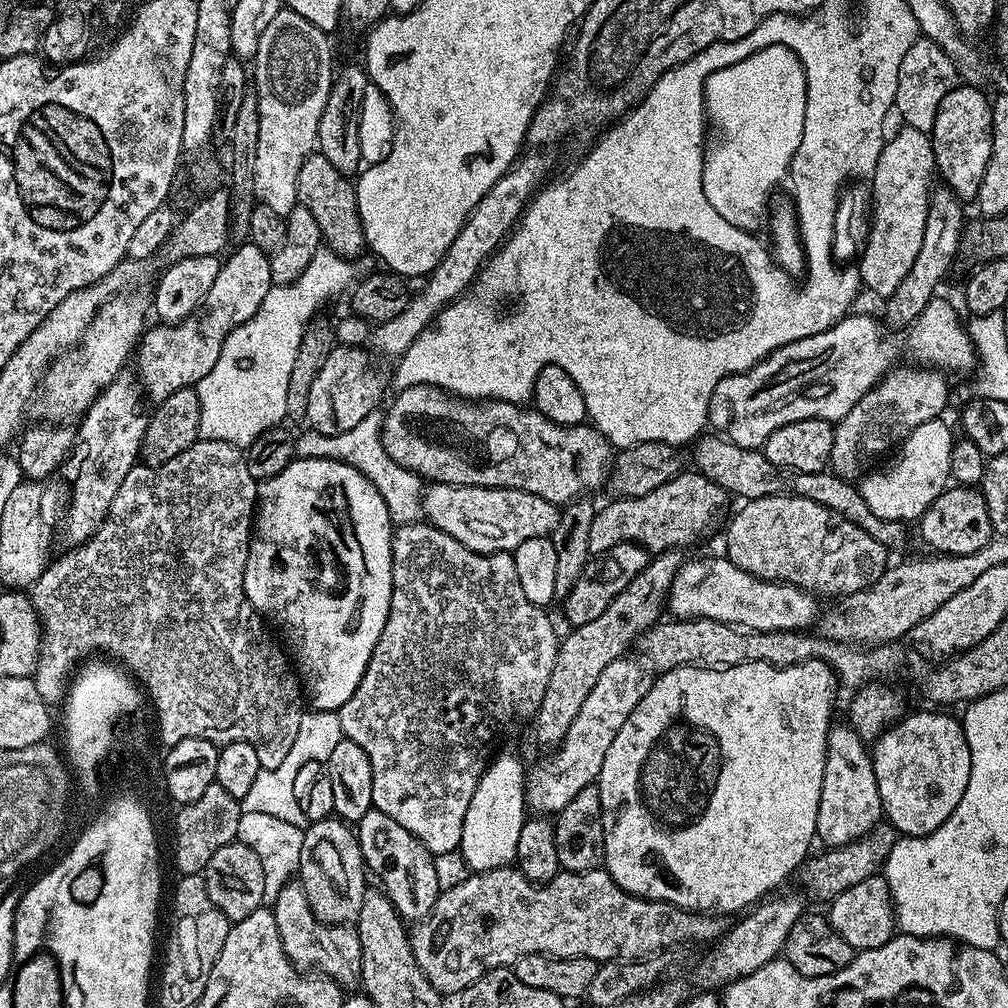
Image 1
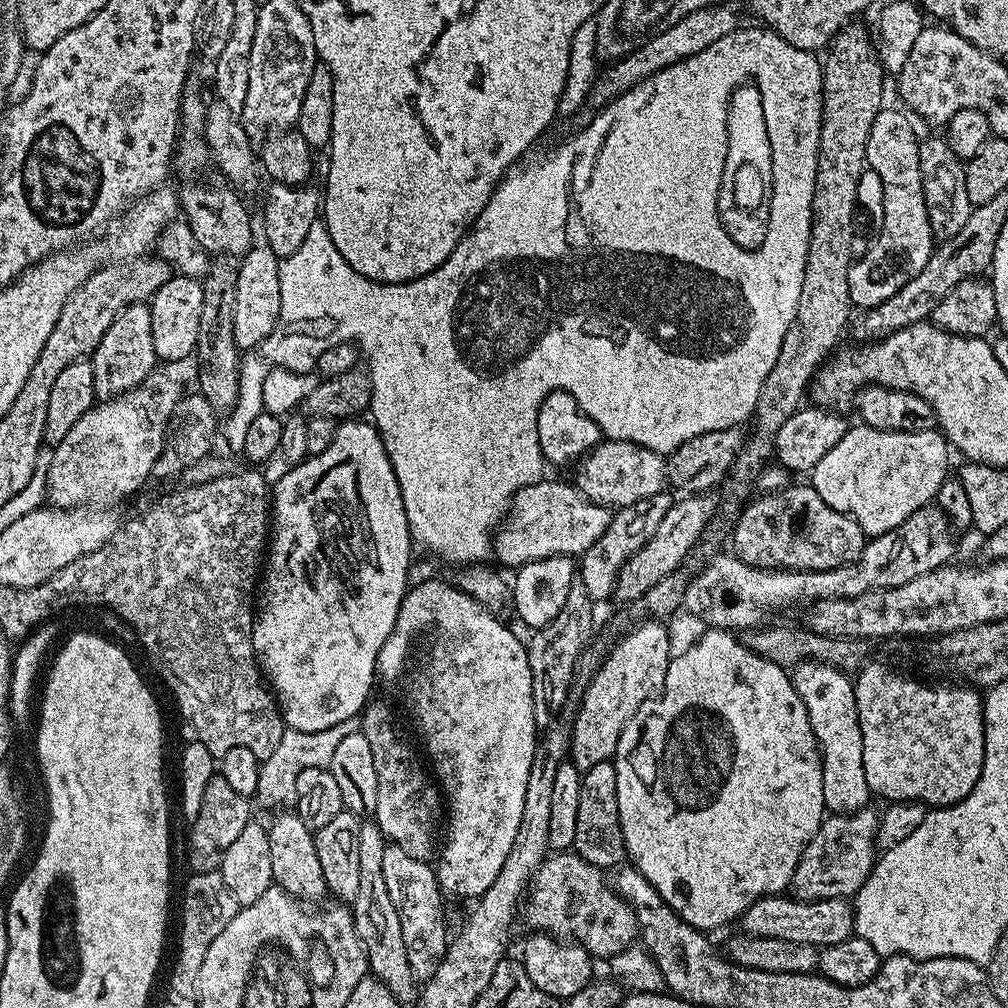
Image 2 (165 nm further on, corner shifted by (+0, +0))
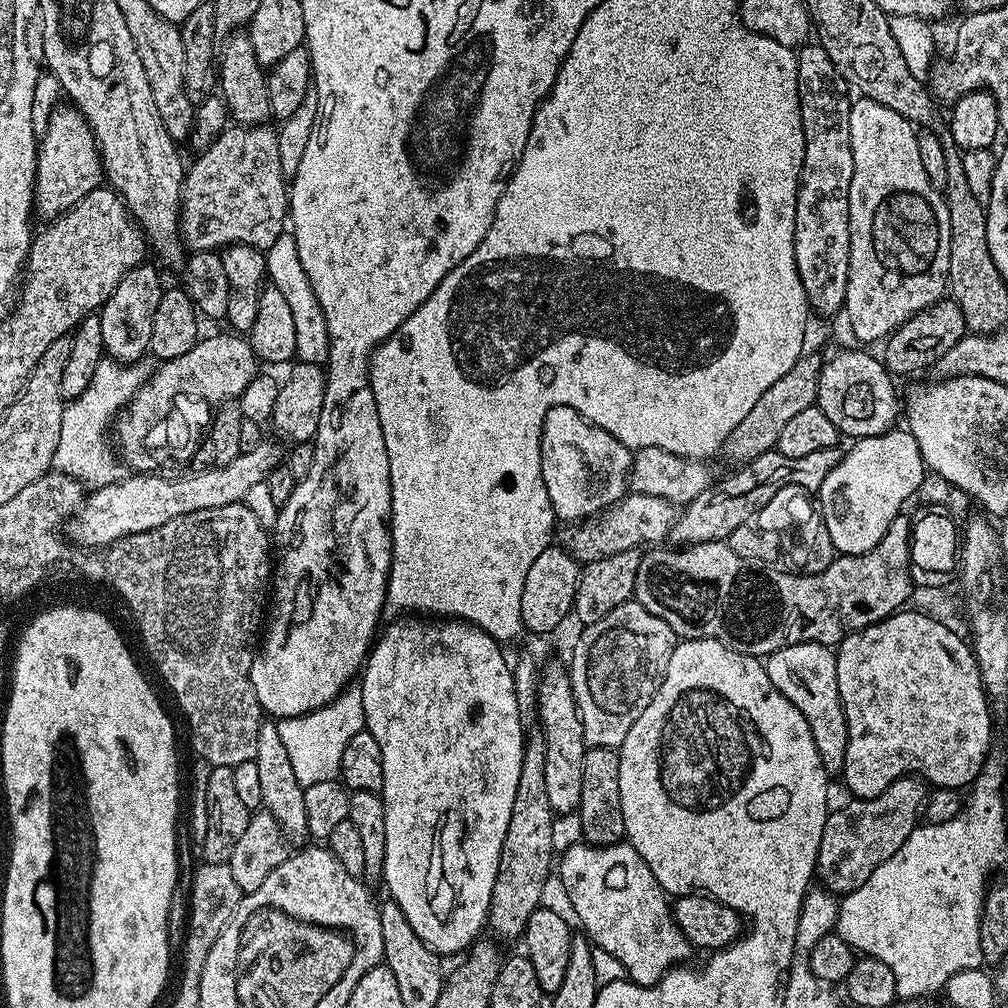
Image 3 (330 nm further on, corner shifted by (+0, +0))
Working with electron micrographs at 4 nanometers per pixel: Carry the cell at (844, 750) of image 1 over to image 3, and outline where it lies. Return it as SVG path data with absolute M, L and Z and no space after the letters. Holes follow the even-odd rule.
M811 640L771 652L763 661L763 666L766 674L770 674L770 682L774 682L781 694L802 710L802 718L806 718L810 734L814 734L814 746L818 746L818 758L824 769L829 774L843 773L848 727L846 714L842 710L842 698L838 694L835 651L827 644L815 644Z

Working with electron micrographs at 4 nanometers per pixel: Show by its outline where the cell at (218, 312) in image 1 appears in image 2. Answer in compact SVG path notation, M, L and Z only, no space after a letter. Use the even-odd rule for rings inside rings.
M253 243L245 256L239 257L238 298L234 298L234 342L241 350L256 348L272 333L280 313L280 273L281 257L274 254L267 244Z

